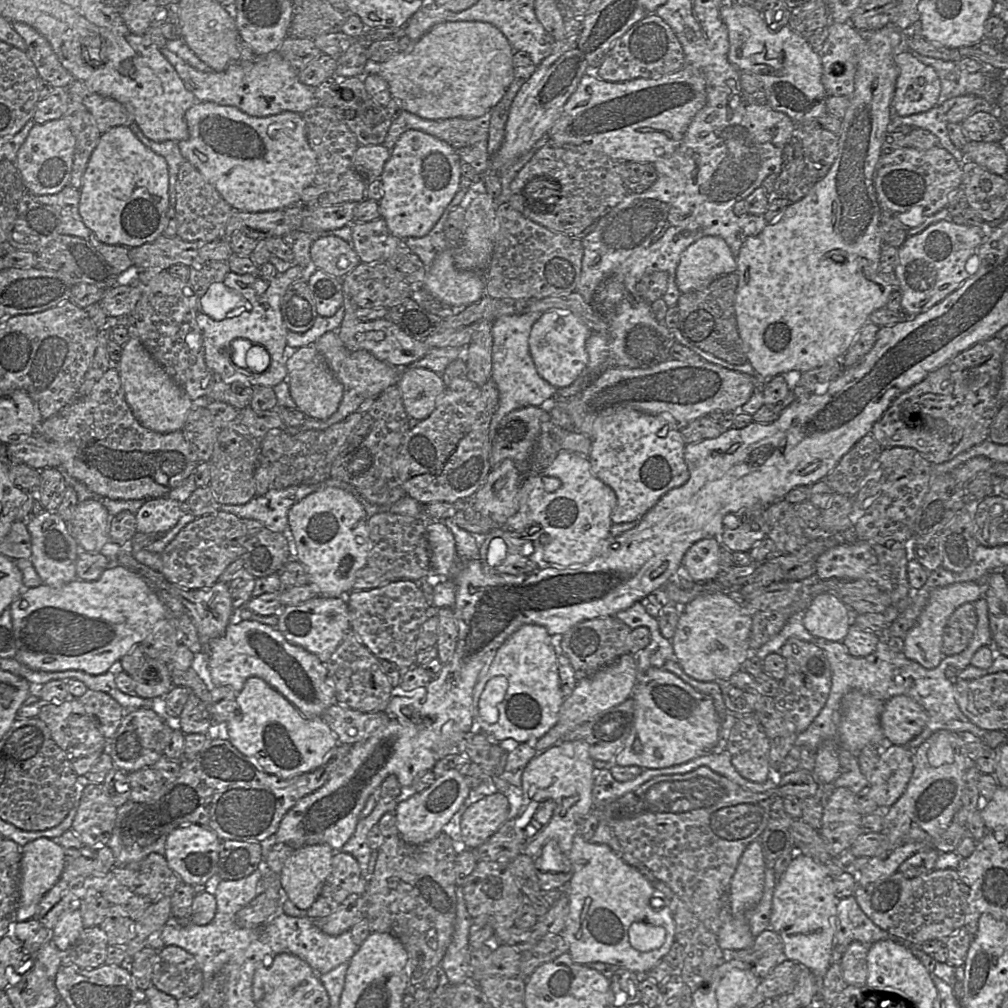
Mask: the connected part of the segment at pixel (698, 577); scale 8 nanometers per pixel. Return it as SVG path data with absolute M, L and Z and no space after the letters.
M720 538L694 543L685 553L681 566L693 581L713 581L721 571Z

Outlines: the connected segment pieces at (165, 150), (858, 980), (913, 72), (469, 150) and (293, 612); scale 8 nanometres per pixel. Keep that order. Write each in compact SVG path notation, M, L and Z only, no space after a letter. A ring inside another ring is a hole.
M136 123L127 127L145 146L166 160L169 172L169 207L175 207L177 176L179 168L185 160L178 145L179 141L155 142L146 137Z
M854 941L842 953L839 961L846 985L864 987L867 981L867 953L870 945Z
M910 51L894 56L898 68L892 111L902 117L926 112L939 104L941 83L933 67L921 63Z
M402 111L401 114L392 121L383 146L391 151L399 137L405 131L419 130L448 143L458 153L460 160L469 164L475 170L476 174L482 177L490 168L490 154L487 150L490 119L491 111L473 119L450 118L442 120L427 120L410 112Z
M318 595L298 605L283 607L277 629L289 643L302 647L326 664L351 629L349 607L345 597L326 598Z

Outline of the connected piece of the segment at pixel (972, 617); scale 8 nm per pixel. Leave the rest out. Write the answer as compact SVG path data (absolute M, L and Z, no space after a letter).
M965 603L956 609L947 621L943 633L943 656L963 652L973 639L977 614L973 603Z

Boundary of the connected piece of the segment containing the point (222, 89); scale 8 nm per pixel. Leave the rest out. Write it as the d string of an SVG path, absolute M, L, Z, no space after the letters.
M161 48L160 51L175 68L184 85L193 93L197 101L234 106L255 117L274 115L283 111L303 114L320 103L314 94L314 87L305 85L299 80L297 70L281 56L279 51L257 57L253 62L231 63L220 72L202 72L167 48Z

